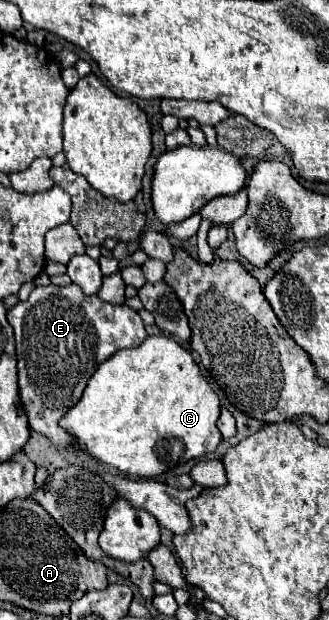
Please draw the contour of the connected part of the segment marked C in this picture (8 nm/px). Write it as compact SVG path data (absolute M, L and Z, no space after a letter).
M148 336L138 348L128 348L128 350L118 350L116 354L112 354L110 360L102 362L100 368L94 372L94 376L90 376L90 382L86 384L86 390L82 394L82 398L72 406L72 410L68 410L64 414L64 418L58 422L72 438L76 438L76 444L80 448L84 448L92 458L96 458L98 462L102 464L108 464L112 468L116 468L118 472L126 474L126 476L138 476L138 478L154 478L154 476L160 476L164 474L166 470L172 470L174 466L178 464L184 464L188 460L194 460L194 458L202 458L206 456L208 452L214 452L216 446L220 444L222 440L222 434L220 430L216 428L216 420L218 420L218 414L220 414L220 400L218 396L214 394L214 390L210 388L208 380L200 374L200 368L196 366L192 354L182 348L178 342L174 342L172 338L168 336Z

